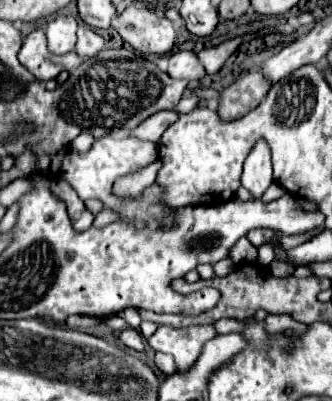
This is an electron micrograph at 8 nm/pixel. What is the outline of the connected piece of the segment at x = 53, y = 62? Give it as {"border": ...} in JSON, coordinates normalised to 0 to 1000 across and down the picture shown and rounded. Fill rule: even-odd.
{"border":[[[120,70],[72,95],[54,150],[127,204],[169,195],[187,175],[217,180],[241,160],[241,140],[229,140],[223,130],[205,130],[193,140],[157,140],[139,120],[139,85]]]}

